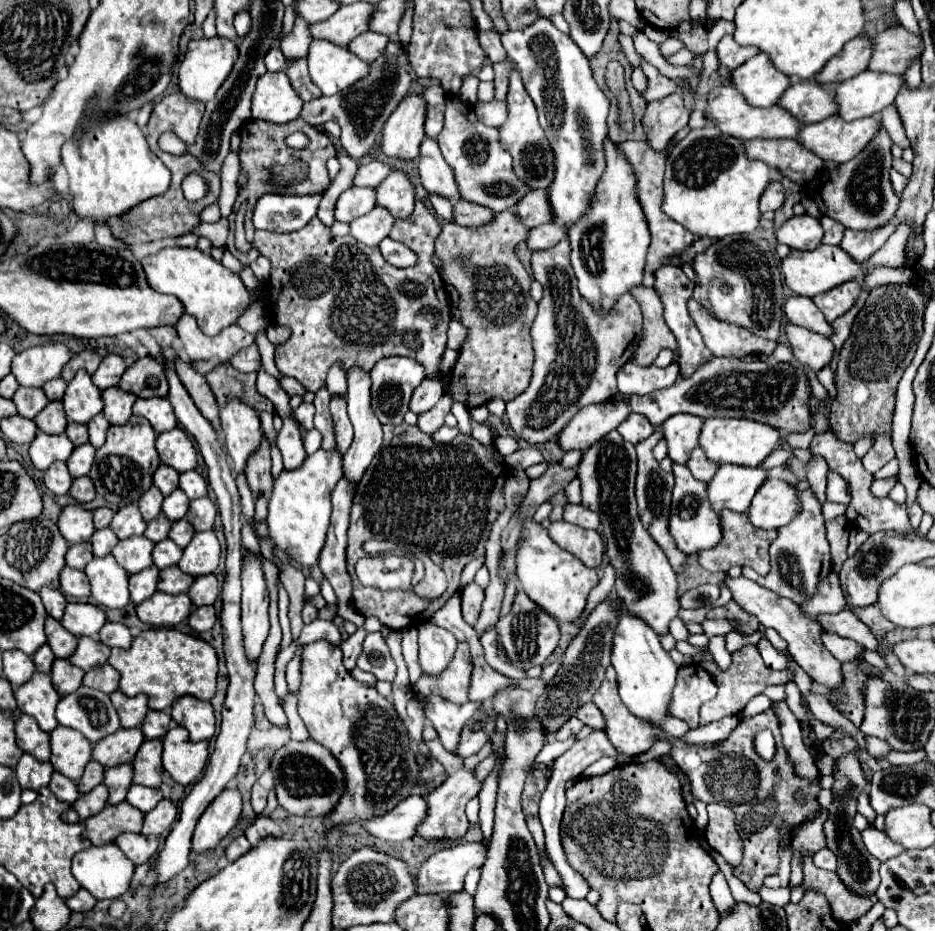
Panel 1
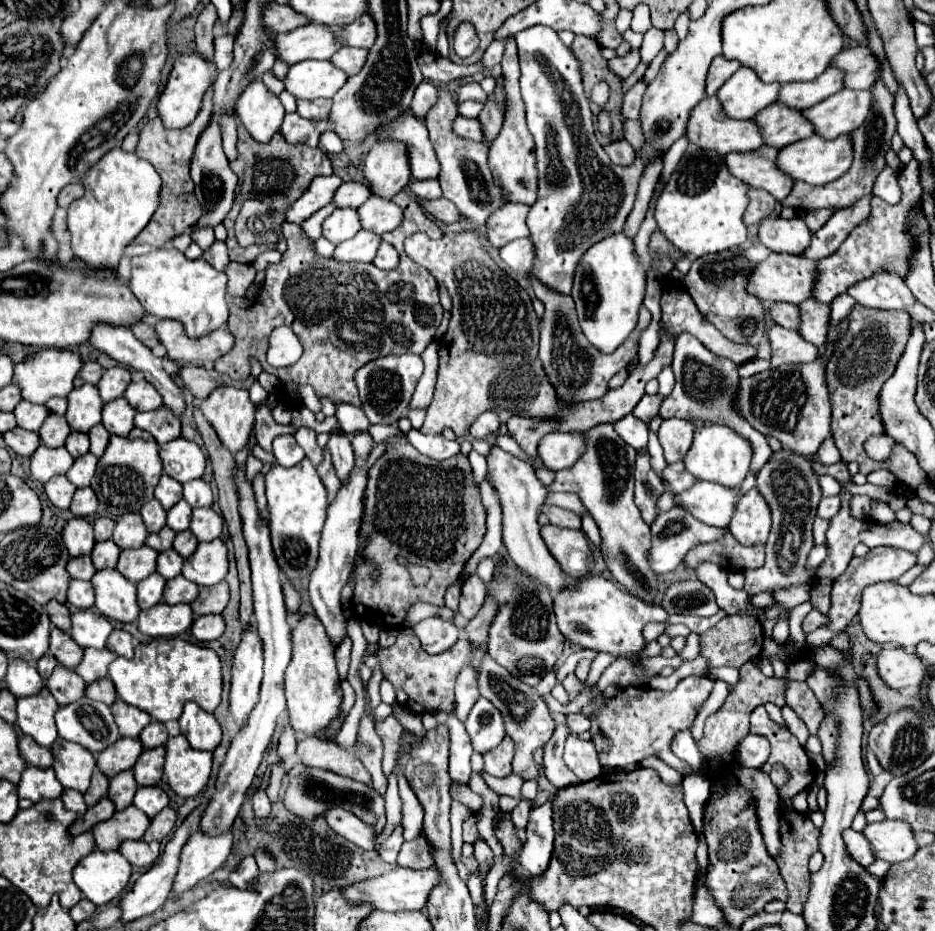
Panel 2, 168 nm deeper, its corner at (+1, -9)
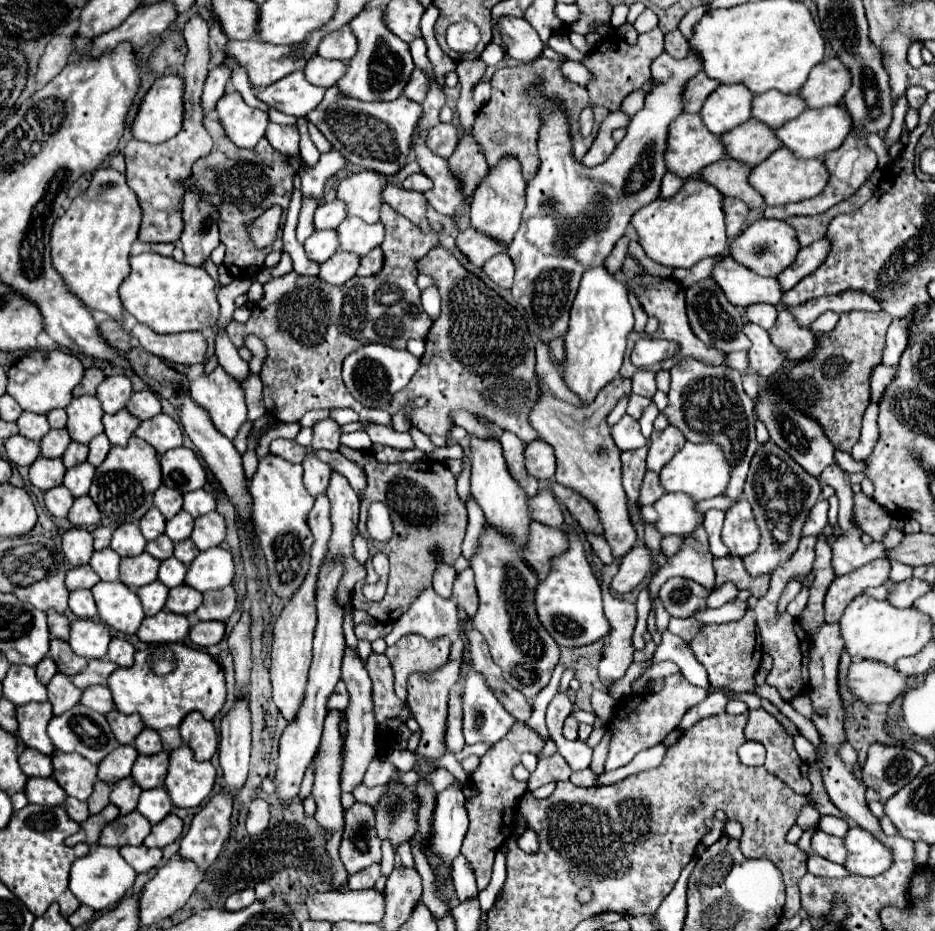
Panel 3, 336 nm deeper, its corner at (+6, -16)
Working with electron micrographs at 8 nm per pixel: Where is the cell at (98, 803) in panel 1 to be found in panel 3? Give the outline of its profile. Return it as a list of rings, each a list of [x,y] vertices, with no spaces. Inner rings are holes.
[[[109,804],[103,812],[99,812],[99,814],[95,814],[95,816],[89,816],[89,820],[85,820],[85,822],[81,824],[81,830],[79,830],[77,834],[69,836],[69,838],[65,840],[65,844],[67,844],[67,846],[75,846],[75,844],[79,844],[79,842],[85,842],[85,844],[89,844],[89,846],[97,844],[103,826],[109,824],[111,820],[115,820],[117,816],[119,816],[119,808],[117,808],[115,804]]]

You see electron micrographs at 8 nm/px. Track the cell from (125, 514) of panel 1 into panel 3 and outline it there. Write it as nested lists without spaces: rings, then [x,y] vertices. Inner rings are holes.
[[[121,524],[119,528],[115,528],[113,540],[111,540],[111,548],[123,558],[143,554],[145,544],[147,540],[143,538],[137,524]]]

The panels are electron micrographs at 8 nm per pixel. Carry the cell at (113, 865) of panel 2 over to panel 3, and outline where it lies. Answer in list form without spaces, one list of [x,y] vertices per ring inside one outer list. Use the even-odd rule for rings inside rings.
[[[93,846],[91,852],[83,858],[77,858],[71,866],[69,876],[69,890],[77,896],[77,900],[85,906],[91,906],[93,910],[105,910],[113,904],[117,904],[125,892],[133,886],[137,872],[123,860],[119,854],[119,848],[107,848],[107,846]]]

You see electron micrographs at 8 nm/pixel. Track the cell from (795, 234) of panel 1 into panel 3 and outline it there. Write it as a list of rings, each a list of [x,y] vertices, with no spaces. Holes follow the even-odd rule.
[[[759,218],[753,224],[749,224],[729,246],[729,256],[735,262],[745,264],[759,276],[781,274],[791,262],[795,262],[797,252],[799,252],[799,242],[795,230],[783,220],[769,220],[769,218]]]

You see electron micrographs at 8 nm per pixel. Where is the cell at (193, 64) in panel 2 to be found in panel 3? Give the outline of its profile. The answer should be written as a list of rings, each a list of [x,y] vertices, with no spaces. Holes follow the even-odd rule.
[[[161,76],[153,82],[149,92],[143,96],[139,104],[139,112],[133,120],[131,134],[135,140],[147,142],[147,144],[161,144],[169,138],[173,138],[183,124],[183,80],[181,76]]]

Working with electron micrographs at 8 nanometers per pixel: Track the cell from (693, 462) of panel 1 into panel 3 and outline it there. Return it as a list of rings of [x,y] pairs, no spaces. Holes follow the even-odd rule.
[[[647,472],[639,490],[639,504],[653,504],[655,500],[659,500],[665,494],[665,490],[659,484],[659,474],[655,472]]]

